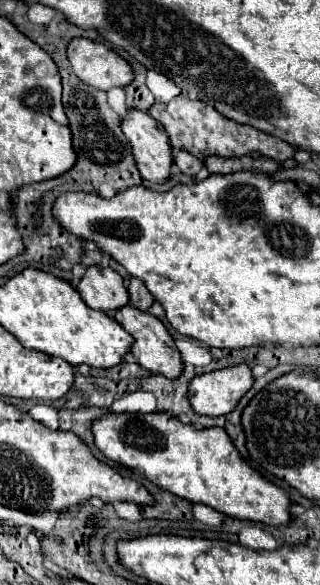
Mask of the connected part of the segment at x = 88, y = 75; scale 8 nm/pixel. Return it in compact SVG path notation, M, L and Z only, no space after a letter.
M82 37L72 39L68 45L68 59L74 73L94 89L108 91L112 87L126 87L134 81L130 63L102 43Z

